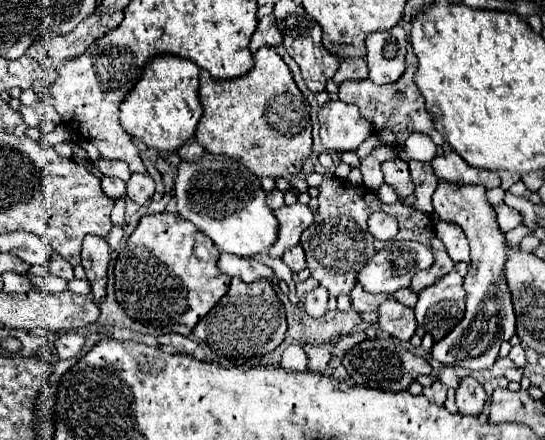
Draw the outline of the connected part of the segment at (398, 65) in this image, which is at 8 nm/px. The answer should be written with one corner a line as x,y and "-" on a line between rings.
397,24
387,32
369,34
365,42
369,80
375,84
395,84
405,72
405,30

